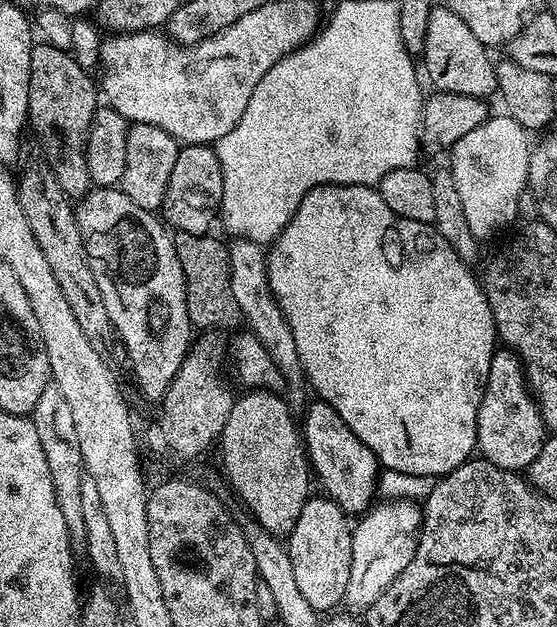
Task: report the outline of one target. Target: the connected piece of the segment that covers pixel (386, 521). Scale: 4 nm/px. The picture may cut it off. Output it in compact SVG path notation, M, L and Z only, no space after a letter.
M391 498L387 504L376 503L370 510L362 513L360 524L354 525L353 562L349 566L349 586L346 603L356 604L362 610L373 603L409 566L419 545L419 531L423 526L423 509L414 499Z

